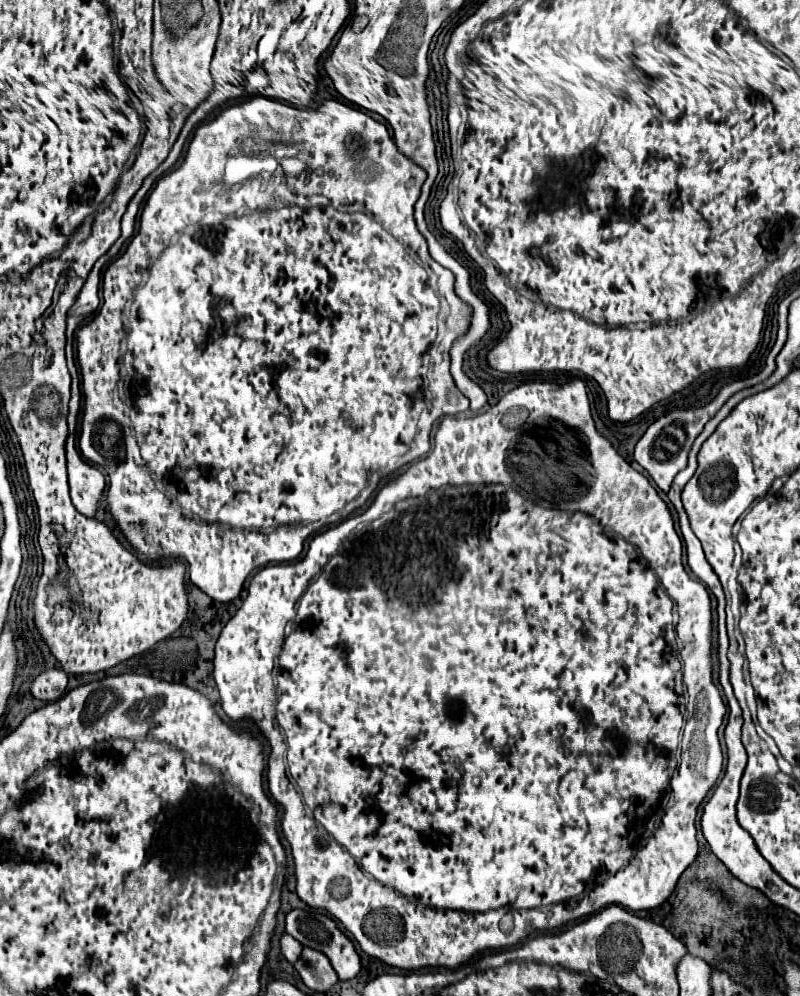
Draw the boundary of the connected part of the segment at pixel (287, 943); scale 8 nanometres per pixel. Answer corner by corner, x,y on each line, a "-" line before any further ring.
283,934
283,938
281,938
281,950
283,950
283,956
285,956
291,964
295,964
295,962
299,960
301,948
303,948
303,946
301,946
293,936

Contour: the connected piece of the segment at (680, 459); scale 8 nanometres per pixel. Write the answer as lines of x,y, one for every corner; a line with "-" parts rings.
739,382
727,384
721,388
721,392
717,394
717,398
713,402
709,402
703,408
697,410
673,410
657,419
643,434
643,438
637,442
635,446
635,460
647,470
647,474
653,478
653,482
661,488
661,490
669,490
673,478
677,476
679,470
683,470
685,462
687,462
687,454
691,450
693,440
701,434
703,426
719,412
719,408
735,394
739,392

